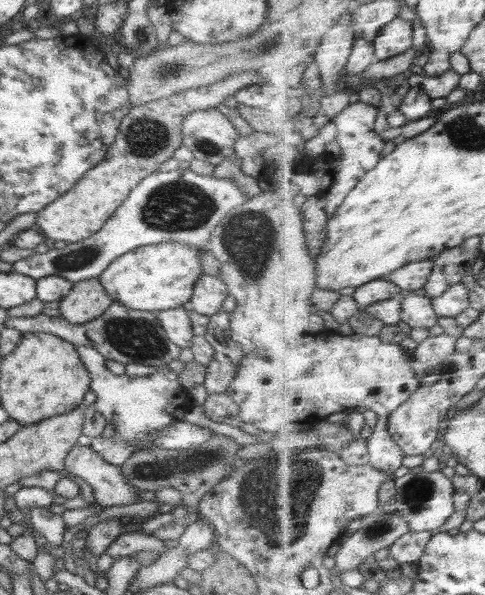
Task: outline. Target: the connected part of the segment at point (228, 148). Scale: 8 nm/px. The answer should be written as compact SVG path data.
M218 109L193 111L183 121L182 137L184 147L188 147L196 159L218 165L225 157L235 153L234 144L239 133L234 124Z

